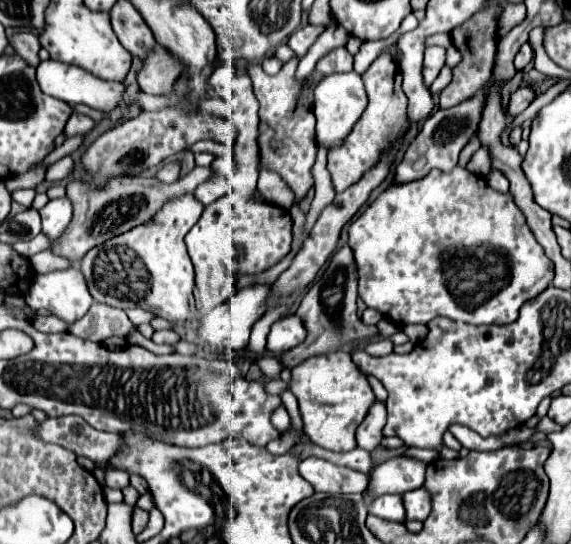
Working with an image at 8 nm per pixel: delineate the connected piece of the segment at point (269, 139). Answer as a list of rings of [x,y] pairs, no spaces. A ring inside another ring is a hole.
[[[303,26],[297,32],[293,32],[287,40],[287,46],[295,52],[295,56],[283,64],[279,74],[267,76],[259,64],[253,64],[249,70],[253,92],[259,100],[259,170],[271,170],[283,178],[283,182],[289,186],[289,190],[295,194],[295,202],[303,200],[307,192],[313,188],[313,174],[311,168],[315,164],[317,156],[317,142],[315,142],[315,116],[309,102],[309,96],[305,94],[305,88],[309,82],[319,84],[323,80],[323,74],[313,72],[309,78],[297,80],[297,64],[307,54],[309,46],[317,40],[317,36],[323,32],[321,26]]]

